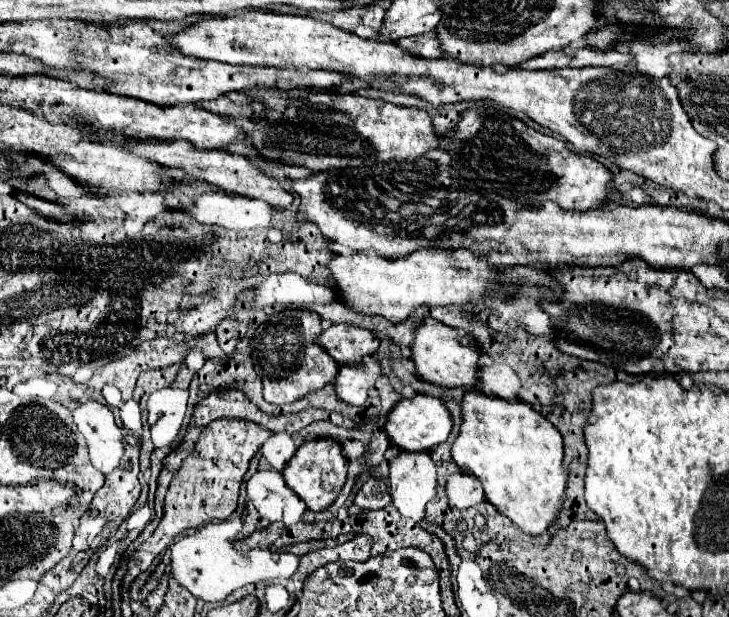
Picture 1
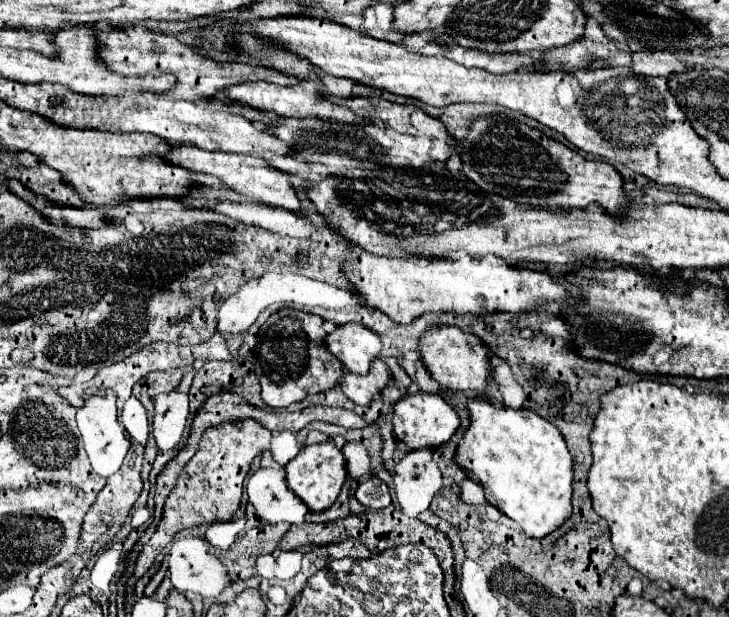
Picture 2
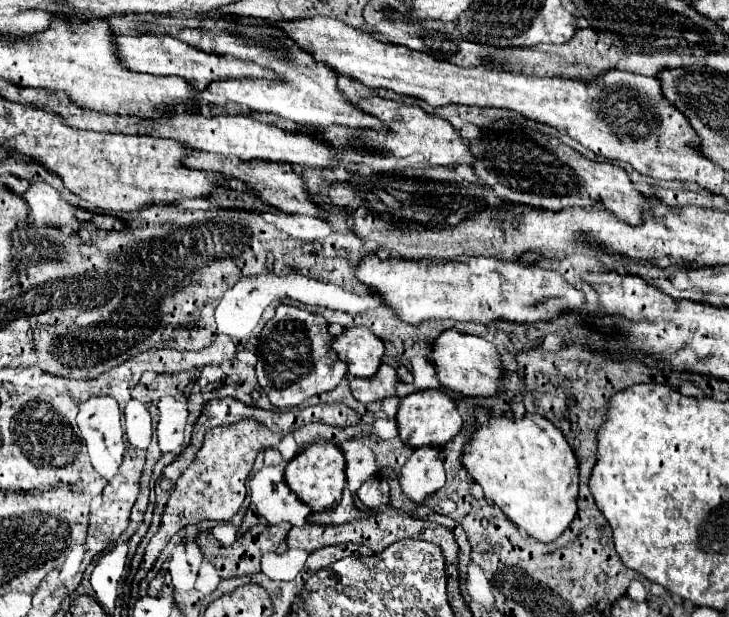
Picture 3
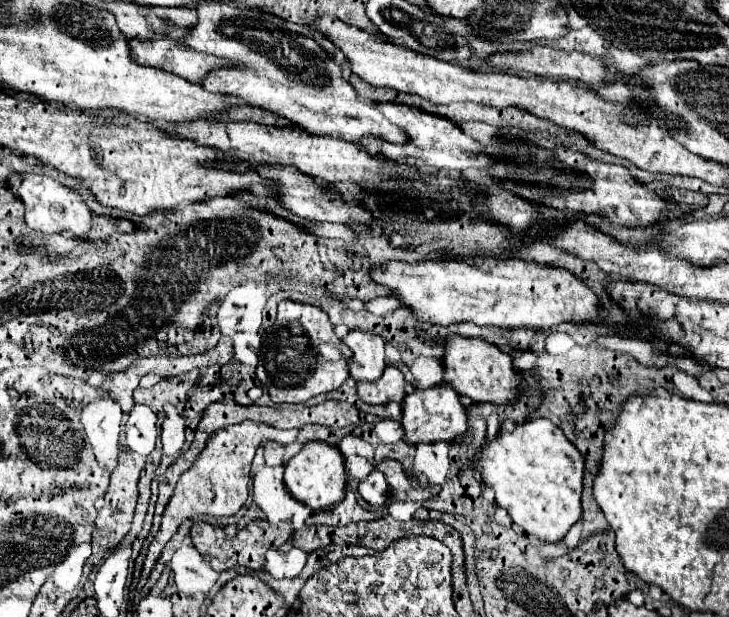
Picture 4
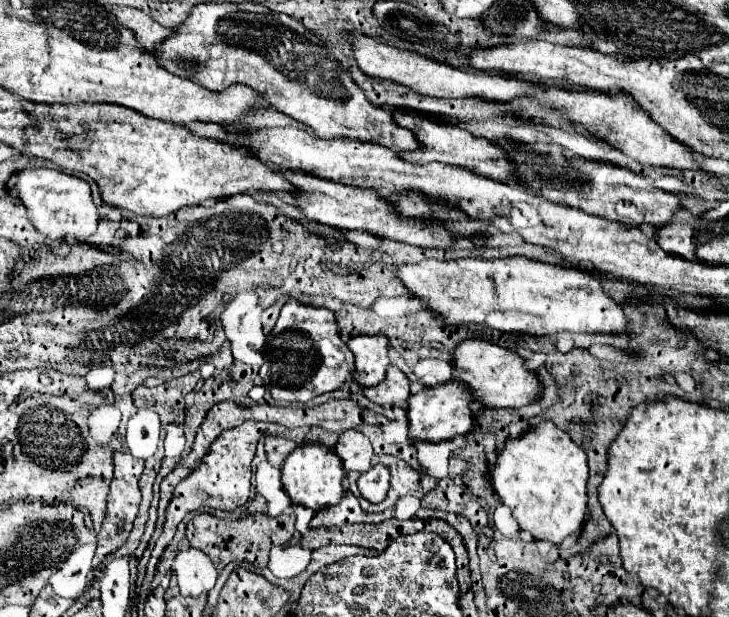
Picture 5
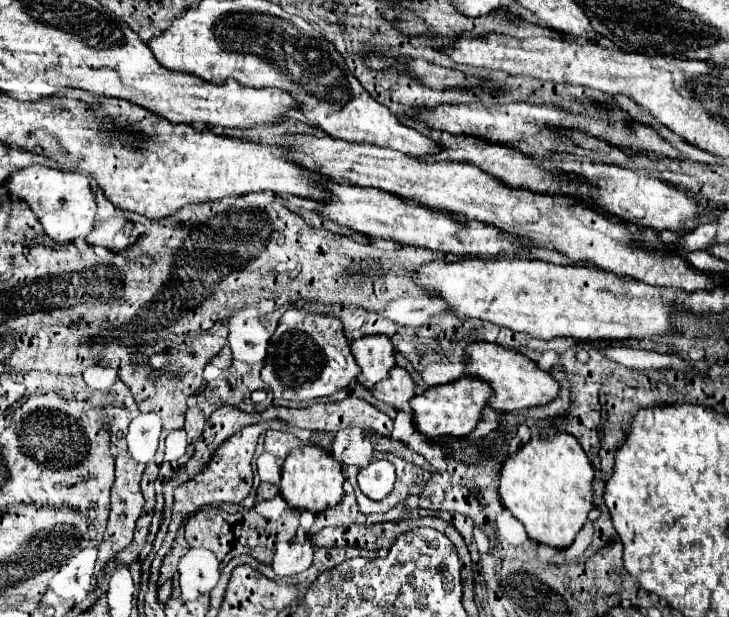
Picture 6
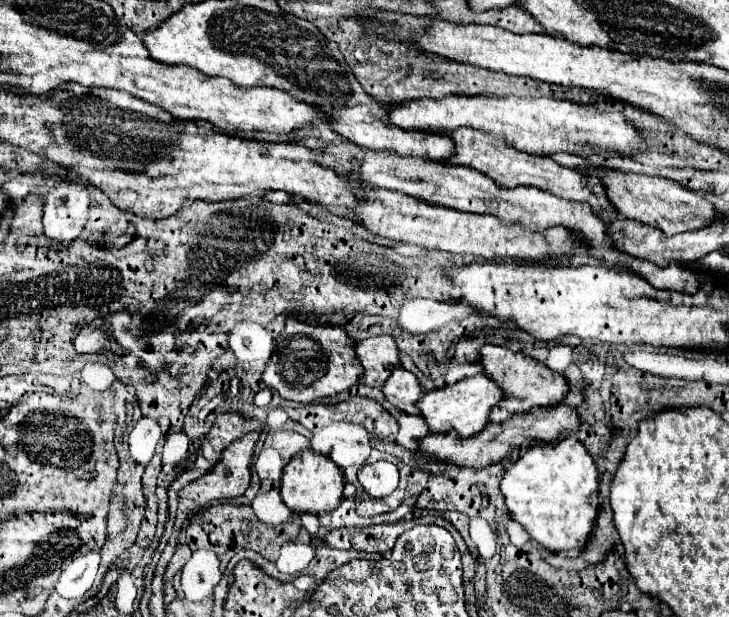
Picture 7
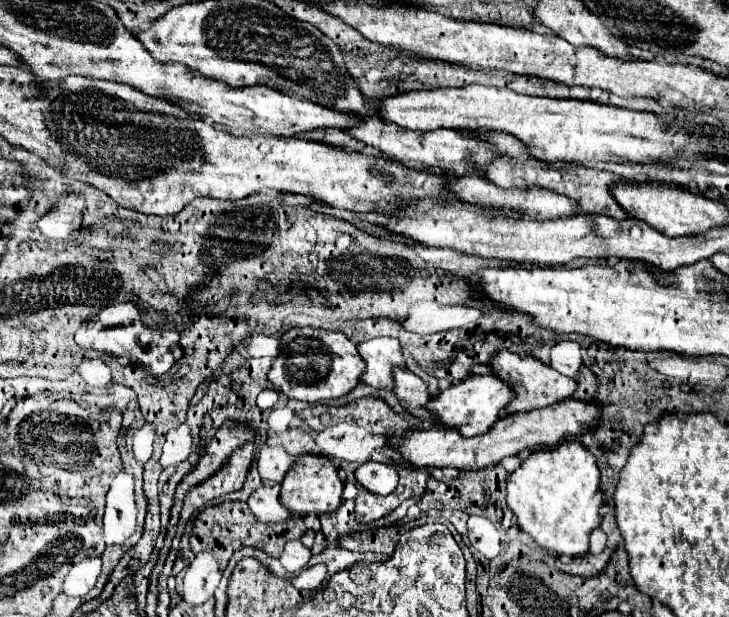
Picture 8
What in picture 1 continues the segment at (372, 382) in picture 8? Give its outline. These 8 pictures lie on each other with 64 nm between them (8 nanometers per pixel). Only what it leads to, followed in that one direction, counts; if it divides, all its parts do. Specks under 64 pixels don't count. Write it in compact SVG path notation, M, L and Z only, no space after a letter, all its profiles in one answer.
M334 324L326 328L316 342L338 364L358 364L364 356L374 354L380 346L380 340L372 330L350 324Z

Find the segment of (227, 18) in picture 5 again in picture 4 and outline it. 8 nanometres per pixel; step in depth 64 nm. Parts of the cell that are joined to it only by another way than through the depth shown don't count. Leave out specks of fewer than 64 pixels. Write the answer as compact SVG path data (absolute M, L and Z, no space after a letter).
M226 2L200 4L198 24L184 38L198 52L228 58L236 68L210 72L204 90L212 94L228 94L244 104L274 112L308 132L344 136L344 140L360 140L366 136L382 138L390 144L404 144L404 132L390 124L382 114L368 110L358 100L356 90L342 78L340 64L332 60L324 48L310 36L290 32L282 18L256 8L230 8Z

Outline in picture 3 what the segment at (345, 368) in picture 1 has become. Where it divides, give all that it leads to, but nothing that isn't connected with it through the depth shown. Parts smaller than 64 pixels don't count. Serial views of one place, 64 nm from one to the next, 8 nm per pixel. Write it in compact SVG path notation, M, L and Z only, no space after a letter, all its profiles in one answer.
M380 364L378 372L372 378L352 378L350 390L358 402L370 404L382 398L396 396L396 382L398 382L396 370L390 364Z

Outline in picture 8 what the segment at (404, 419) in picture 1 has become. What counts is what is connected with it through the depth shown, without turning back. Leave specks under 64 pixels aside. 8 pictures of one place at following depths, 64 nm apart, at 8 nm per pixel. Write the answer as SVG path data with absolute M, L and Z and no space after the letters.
M486 374L486 376L470 376L446 390L440 390L436 396L430 398L426 408L432 412L432 416L436 418L438 424L456 428L462 436L470 438L470 436L484 434L498 420L498 412L510 400L512 400L510 388L496 376Z

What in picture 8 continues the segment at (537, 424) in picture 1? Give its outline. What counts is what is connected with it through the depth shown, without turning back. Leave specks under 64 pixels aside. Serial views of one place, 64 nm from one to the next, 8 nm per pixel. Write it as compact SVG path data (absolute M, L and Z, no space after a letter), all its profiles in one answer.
M566 438L556 448L532 452L506 478L506 504L514 512L518 526L550 554L586 554L588 536L600 526L602 490L596 458L574 438Z

